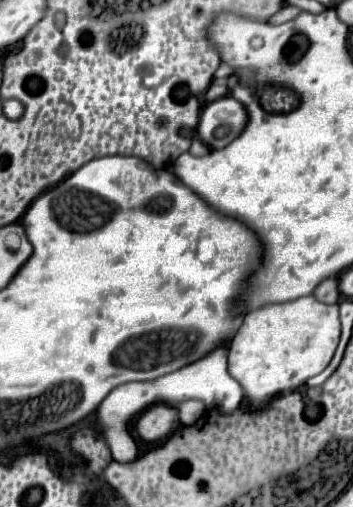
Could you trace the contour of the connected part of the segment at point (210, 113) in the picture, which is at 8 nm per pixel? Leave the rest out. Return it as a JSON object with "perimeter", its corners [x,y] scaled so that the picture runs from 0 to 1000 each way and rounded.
{"perimeter":[[[635,189],[578,213],[561,245],[561,268],[601,296],[635,292],[691,256],[697,237],[703,229],[691,209],[657,189]]]}

